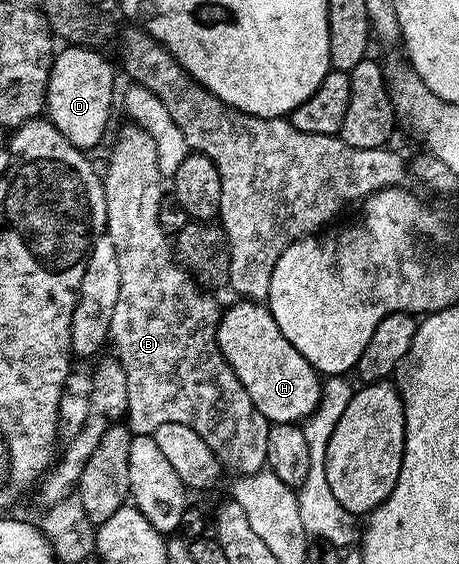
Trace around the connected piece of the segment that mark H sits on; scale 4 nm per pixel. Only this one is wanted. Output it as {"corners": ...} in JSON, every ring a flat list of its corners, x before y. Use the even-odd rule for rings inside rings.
{"corners":[[242,298,222,309,215,340,233,374,245,386,245,394,253,398,253,406,271,424,299,424,306,421,319,405,323,392,320,373,281,334,281,326,273,318,266,303]]}

